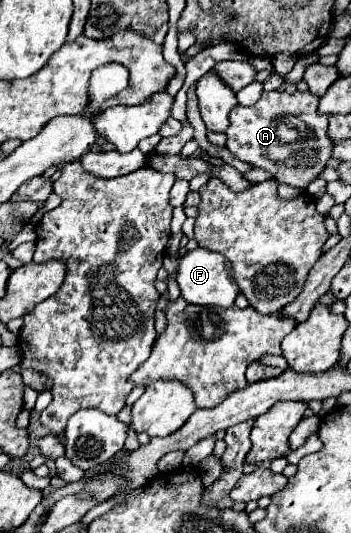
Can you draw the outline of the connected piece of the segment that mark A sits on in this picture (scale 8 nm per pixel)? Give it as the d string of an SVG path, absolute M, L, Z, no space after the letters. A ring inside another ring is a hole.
M270 91L270 93L262 93L262 97L250 105L250 107L242 107L236 105L230 115L230 125L224 131L226 133L226 147L232 151L232 155L236 155L240 161L246 161L254 167L260 167L264 171L268 171L276 181L286 183L290 187L302 189L306 191L306 187L320 177L320 173L328 167L328 159L332 157L332 141L328 137L328 117L318 117L318 99L312 93L292 93L288 95L286 91L278 93L278 91ZM294 117L302 123L306 123L308 131L300 129L300 125L294 121Z

